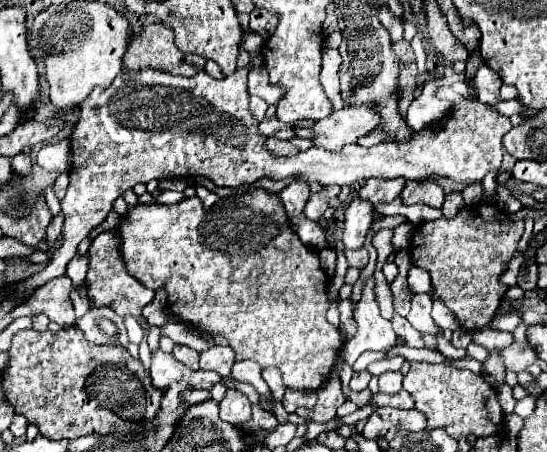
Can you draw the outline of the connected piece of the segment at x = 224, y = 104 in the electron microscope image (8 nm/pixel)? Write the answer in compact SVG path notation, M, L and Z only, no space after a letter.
M237 68L231 76L221 80L209 76L205 70L195 76L173 76L169 72L159 70L143 70L137 74L121 72L109 88L93 88L91 94L79 106L79 120L73 126L71 134L71 150L73 150L73 170L69 172L67 194L61 200L61 210L65 216L63 224L63 242L51 254L49 264L27 278L27 288L39 288L49 280L63 276L69 260L75 256L79 242L95 230L107 214L113 210L113 200L119 198L127 188L133 188L137 182L147 184L149 180L163 178L187 178L187 176L203 176L213 180L217 186L241 186L253 184L261 176L271 176L275 180L285 180L289 176L301 176L309 184L319 182L323 186L339 184L353 186L359 180L383 178L383 180L423 180L423 178L451 178L455 182L481 182L489 172L499 172L501 156L503 156L503 136L513 128L511 120L499 112L491 112L485 104L467 100L459 108L453 108L439 124L423 128L413 134L407 142L381 142L371 148L349 144L341 152L331 152L325 148L311 146L307 152L299 152L291 158L277 158L271 152L263 150L265 136L257 130L257 120L249 112L249 94L247 94L247 74L249 70Z

